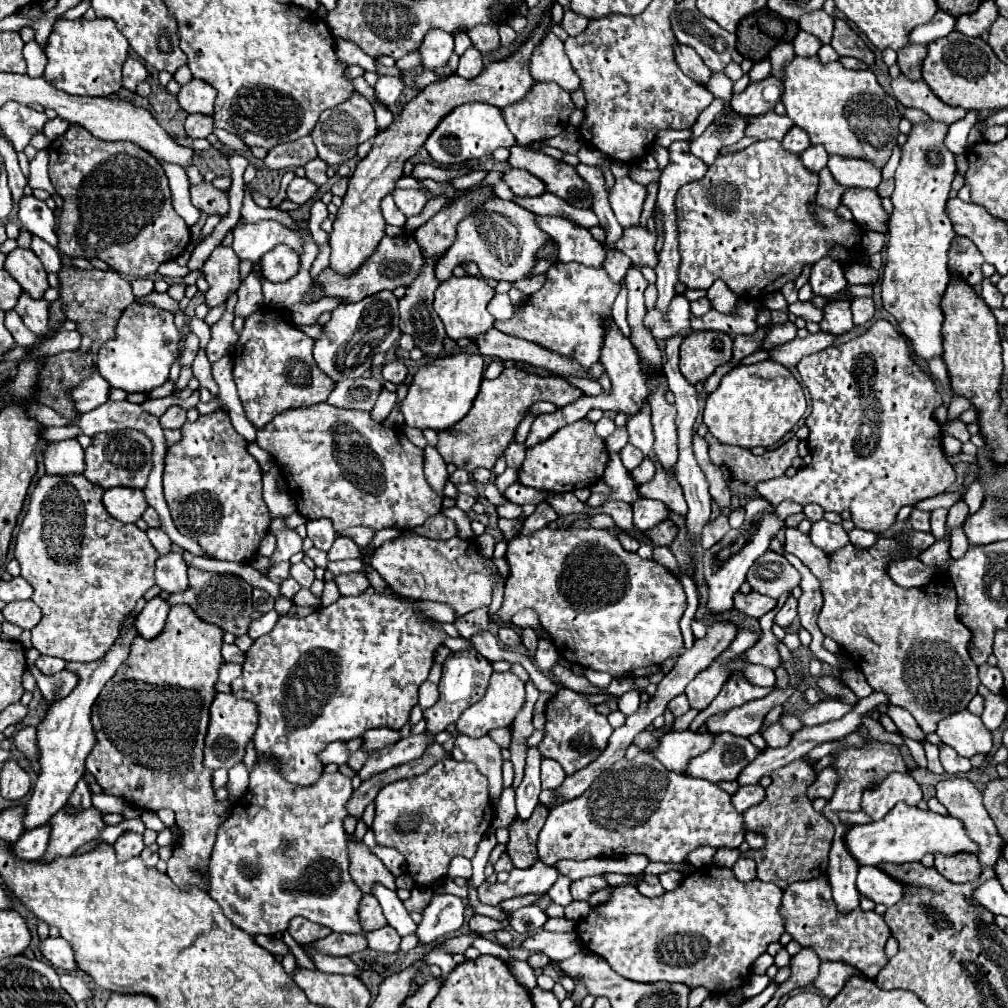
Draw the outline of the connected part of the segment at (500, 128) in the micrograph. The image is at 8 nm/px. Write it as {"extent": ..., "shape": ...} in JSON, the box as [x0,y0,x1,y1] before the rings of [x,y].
{"extent":[424,102,516,166],"shape":[[[478,102],[478,104],[466,104],[466,106],[460,106],[460,108],[452,110],[438,124],[434,134],[430,134],[424,148],[428,150],[428,154],[434,162],[450,166],[450,164],[462,164],[462,162],[474,160],[474,158],[488,156],[500,146],[510,148],[514,144],[516,144],[516,140],[514,140],[512,132],[506,128],[506,122],[502,118],[500,108]]]}

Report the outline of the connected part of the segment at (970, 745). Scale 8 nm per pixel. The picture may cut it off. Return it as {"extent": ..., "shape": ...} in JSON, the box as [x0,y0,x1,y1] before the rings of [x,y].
{"extent":[936,710,992,758],"shape":[[[968,710],[938,722],[936,734],[964,758],[972,758],[976,754],[988,756],[992,750],[992,732],[982,724],[980,716],[974,716]]]}

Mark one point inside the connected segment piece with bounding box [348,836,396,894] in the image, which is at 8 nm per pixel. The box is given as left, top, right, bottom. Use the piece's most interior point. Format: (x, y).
(366, 870)

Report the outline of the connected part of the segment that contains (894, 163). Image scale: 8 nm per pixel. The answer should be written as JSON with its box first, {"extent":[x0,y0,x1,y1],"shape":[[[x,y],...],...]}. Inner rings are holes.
{"extent":[882,146,901,180],"shape":[[[895,146],[887,164],[882,169],[882,180],[888,180],[895,174],[901,156],[901,147]]]}

